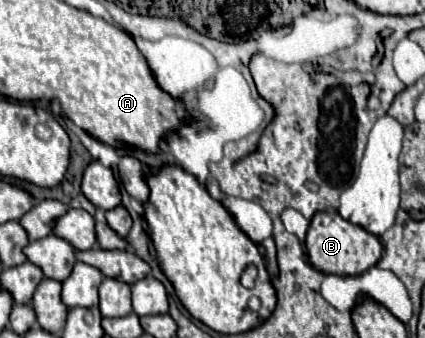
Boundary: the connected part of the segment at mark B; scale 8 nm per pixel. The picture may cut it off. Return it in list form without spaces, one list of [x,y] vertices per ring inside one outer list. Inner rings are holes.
[[[317,212],[311,218],[307,236],[305,236],[305,250],[307,260],[323,274],[363,274],[371,266],[375,266],[381,258],[383,246],[381,240],[373,234],[369,234],[365,228],[355,226],[347,220],[343,220],[337,212]]]

